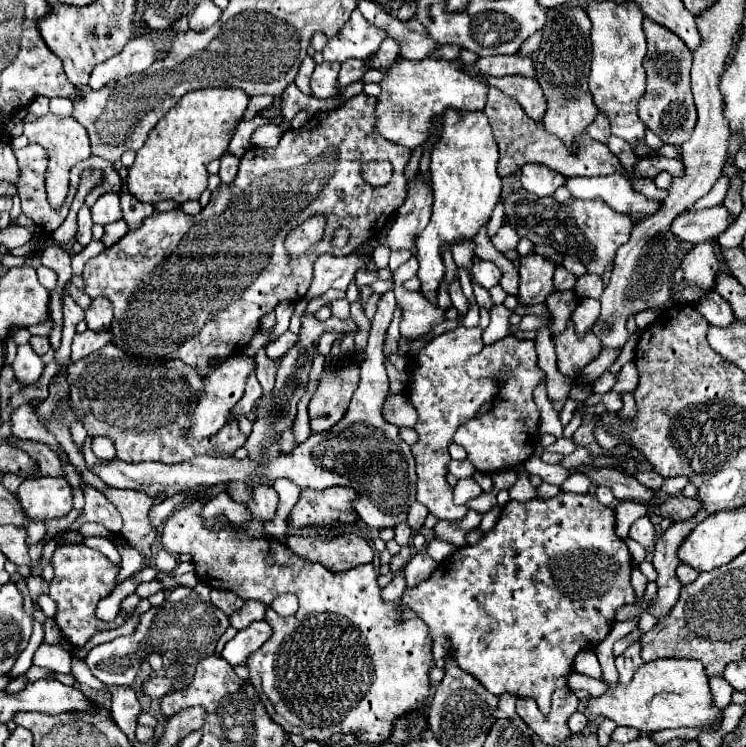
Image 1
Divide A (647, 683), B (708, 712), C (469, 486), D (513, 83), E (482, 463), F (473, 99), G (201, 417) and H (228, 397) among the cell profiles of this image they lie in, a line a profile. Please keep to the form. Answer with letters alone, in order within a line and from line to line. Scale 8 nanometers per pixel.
A B
C
D
E
F
G H

